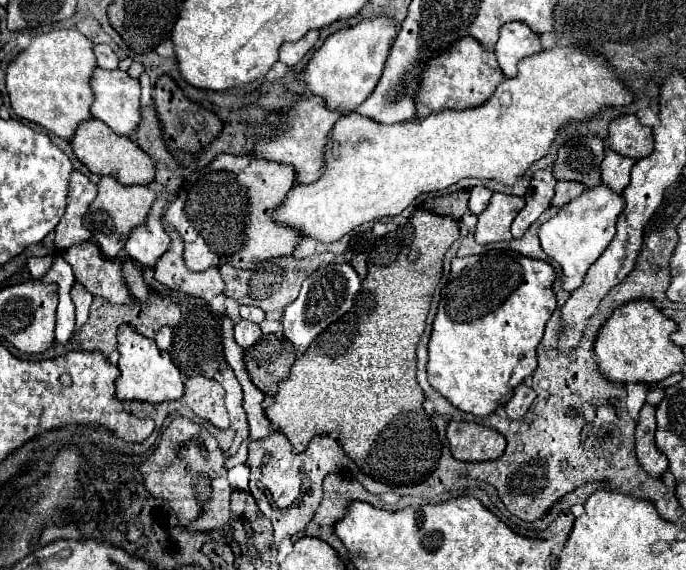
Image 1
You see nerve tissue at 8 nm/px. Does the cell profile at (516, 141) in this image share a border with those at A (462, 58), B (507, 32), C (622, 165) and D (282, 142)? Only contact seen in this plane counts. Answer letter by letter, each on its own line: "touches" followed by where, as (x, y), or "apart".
A: touches (462, 109)
B: touches (520, 61)
C: apart
D: touches (325, 153)

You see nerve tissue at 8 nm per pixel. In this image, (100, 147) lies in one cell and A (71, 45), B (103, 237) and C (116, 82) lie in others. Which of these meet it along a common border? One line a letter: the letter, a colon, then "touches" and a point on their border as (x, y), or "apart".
A: touches (78, 125)
B: touches (126, 184)
C: touches (109, 127)

